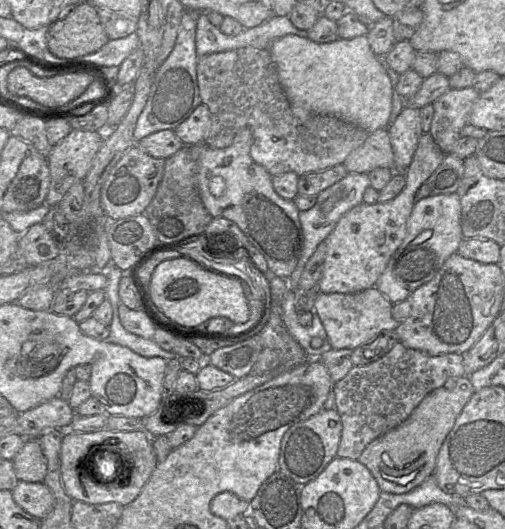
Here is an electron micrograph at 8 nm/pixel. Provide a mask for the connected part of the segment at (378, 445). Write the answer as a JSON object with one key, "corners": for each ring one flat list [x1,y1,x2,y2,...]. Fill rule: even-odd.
{"corners":[[469,376,449,379,444,386,428,393,402,424,366,446,357,460,369,469,381,491,407,493,433,475,439,449,473,393],[384,452,391,455,388,466,381,458]]}

